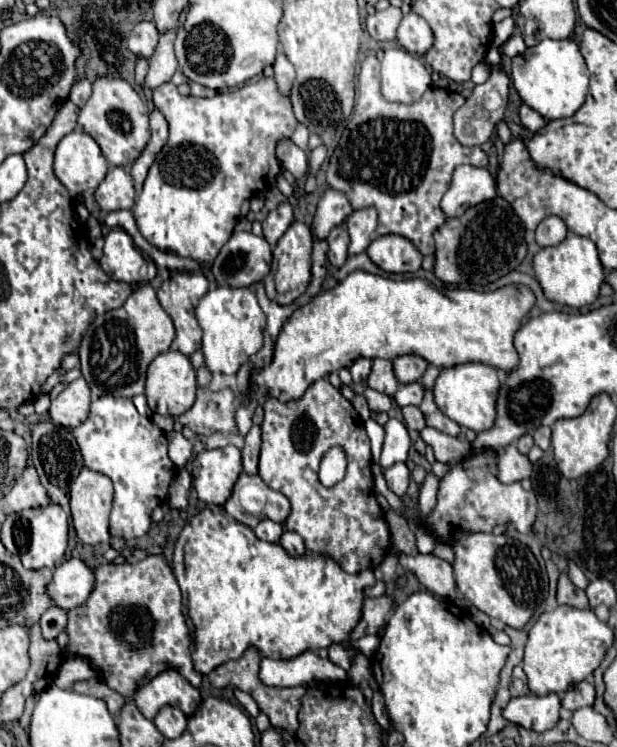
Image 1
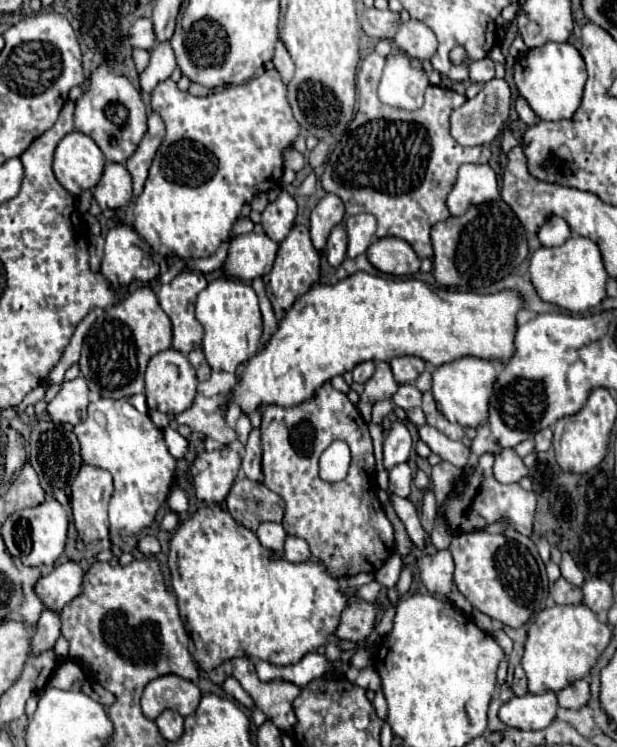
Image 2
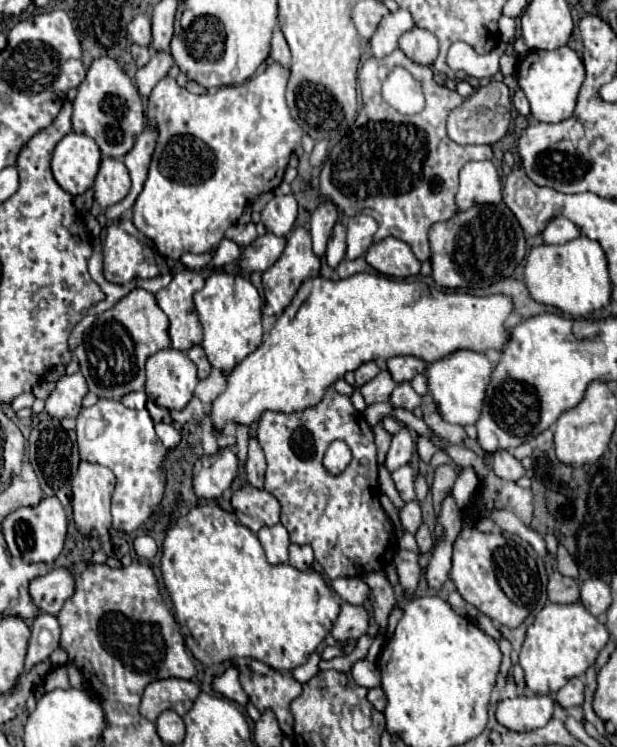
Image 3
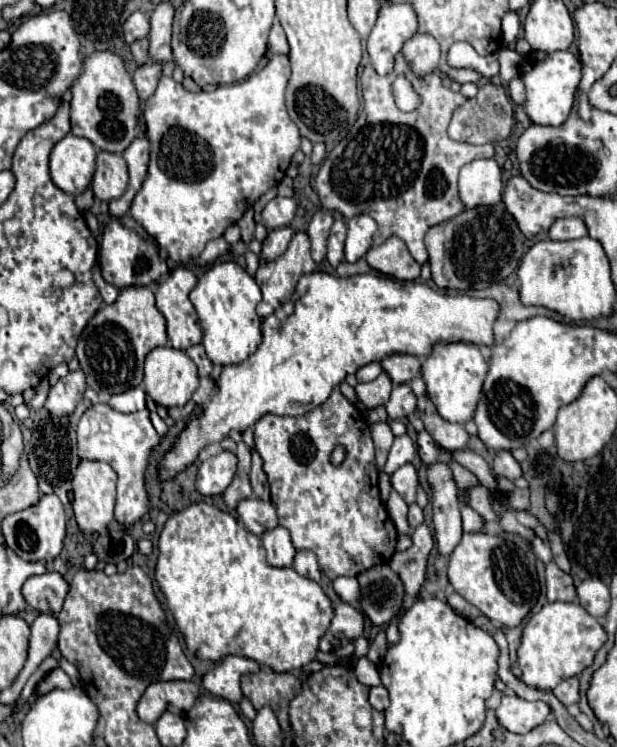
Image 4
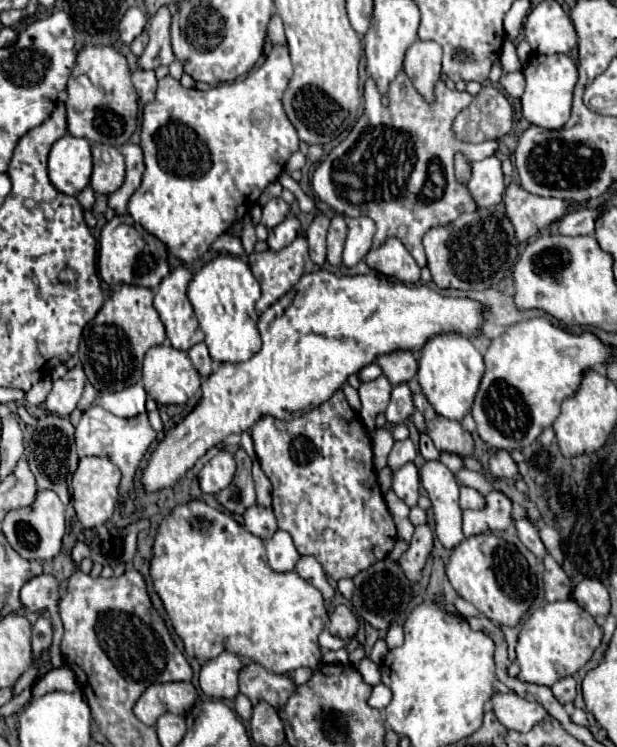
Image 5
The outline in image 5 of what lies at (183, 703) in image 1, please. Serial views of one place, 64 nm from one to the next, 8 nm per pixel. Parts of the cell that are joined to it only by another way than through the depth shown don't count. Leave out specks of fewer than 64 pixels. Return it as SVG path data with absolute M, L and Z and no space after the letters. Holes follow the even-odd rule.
M190 682L152 684L138 698L134 714L142 724L154 726L158 716L164 714L166 710L178 716L186 716L194 706L194 700L196 700L196 688Z

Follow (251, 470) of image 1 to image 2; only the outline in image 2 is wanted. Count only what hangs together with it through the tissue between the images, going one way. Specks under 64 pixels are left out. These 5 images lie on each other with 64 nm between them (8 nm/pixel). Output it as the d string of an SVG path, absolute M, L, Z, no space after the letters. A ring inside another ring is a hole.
M254 428L248 436L246 442L246 454L242 458L242 470L248 480L252 482L262 482L264 472L262 472L262 444L260 444L260 430Z

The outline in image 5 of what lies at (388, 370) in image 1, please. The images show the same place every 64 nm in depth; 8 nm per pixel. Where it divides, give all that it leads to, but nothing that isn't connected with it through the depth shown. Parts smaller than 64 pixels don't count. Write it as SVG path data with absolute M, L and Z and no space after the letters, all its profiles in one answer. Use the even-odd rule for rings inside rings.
M380 376L372 382L364 382L360 388L358 388L358 394L360 394L360 400L362 400L362 410L360 410L360 416L366 424L368 430L374 430L374 418L382 412L386 412L386 406L388 406L388 400L390 400L390 392L392 392L392 384L388 382L386 376Z

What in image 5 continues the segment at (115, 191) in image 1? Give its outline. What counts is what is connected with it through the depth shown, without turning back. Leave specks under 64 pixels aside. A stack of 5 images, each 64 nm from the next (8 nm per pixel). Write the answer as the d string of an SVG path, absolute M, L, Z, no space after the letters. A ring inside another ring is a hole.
M92 144L94 170L90 186L94 192L112 194L124 182L124 156L116 146Z

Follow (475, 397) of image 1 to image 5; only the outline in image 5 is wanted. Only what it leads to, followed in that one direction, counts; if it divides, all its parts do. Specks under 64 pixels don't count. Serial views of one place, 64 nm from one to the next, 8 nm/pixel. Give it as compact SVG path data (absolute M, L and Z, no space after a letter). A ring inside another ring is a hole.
M436 334L432 336L418 352L418 382L422 388L422 394L428 398L432 408L450 418L450 420L462 420L464 414L470 412L474 394L478 392L480 378L484 374L484 362L482 354L474 348L472 340L462 334Z

